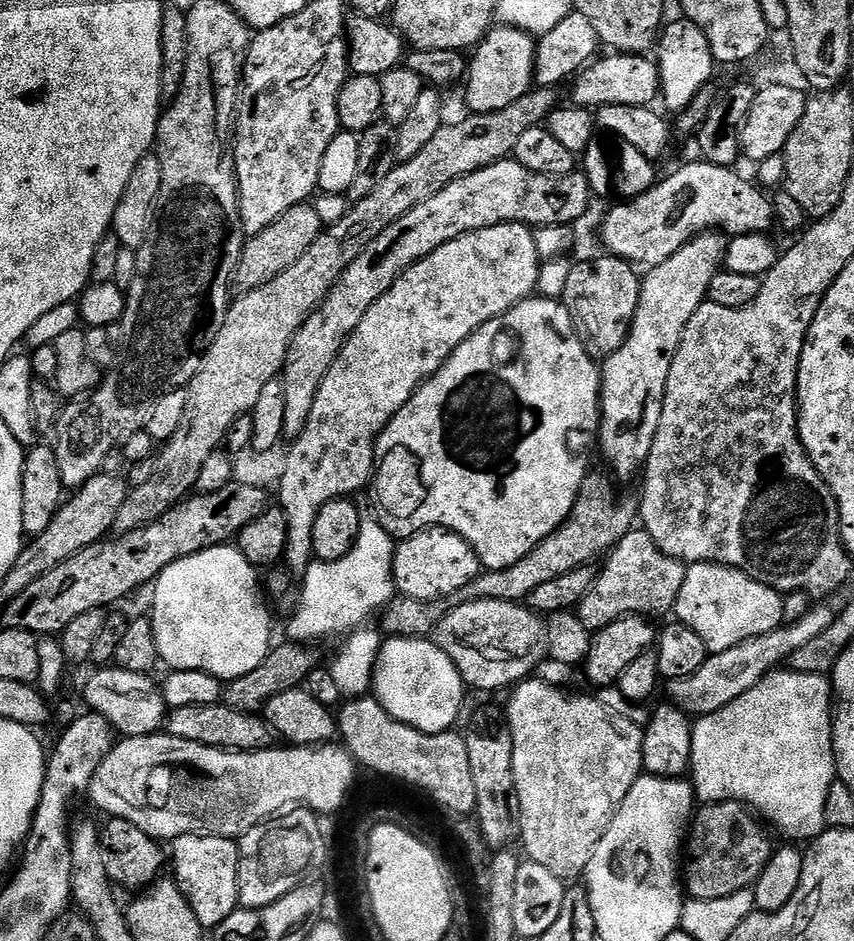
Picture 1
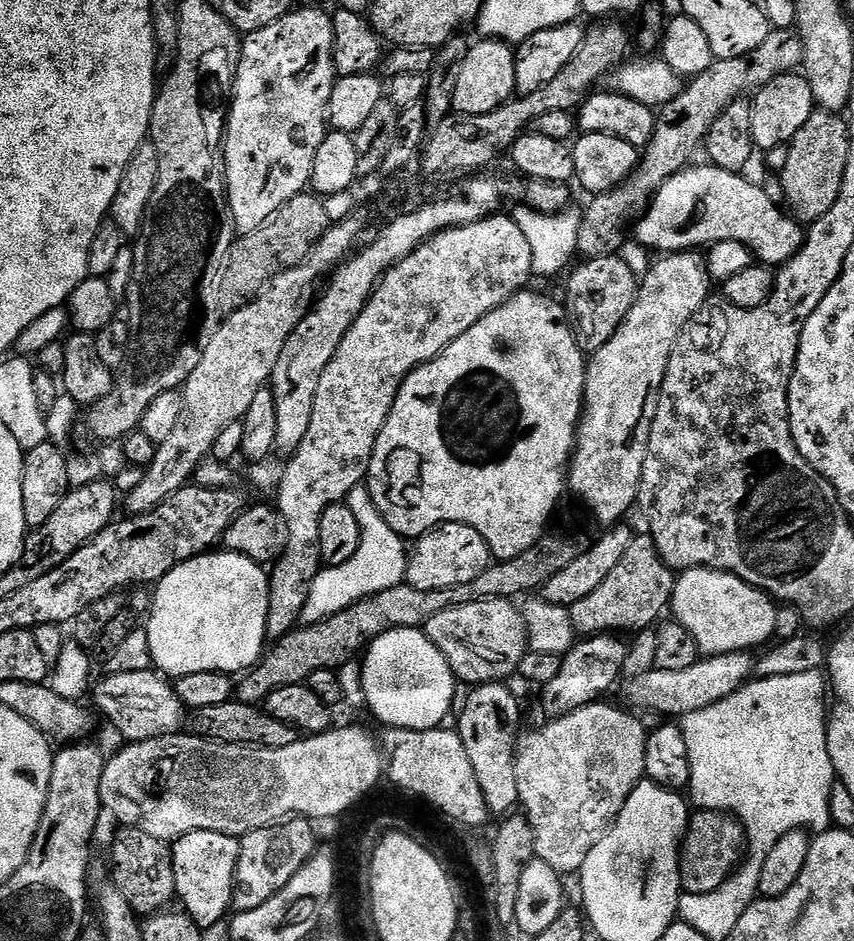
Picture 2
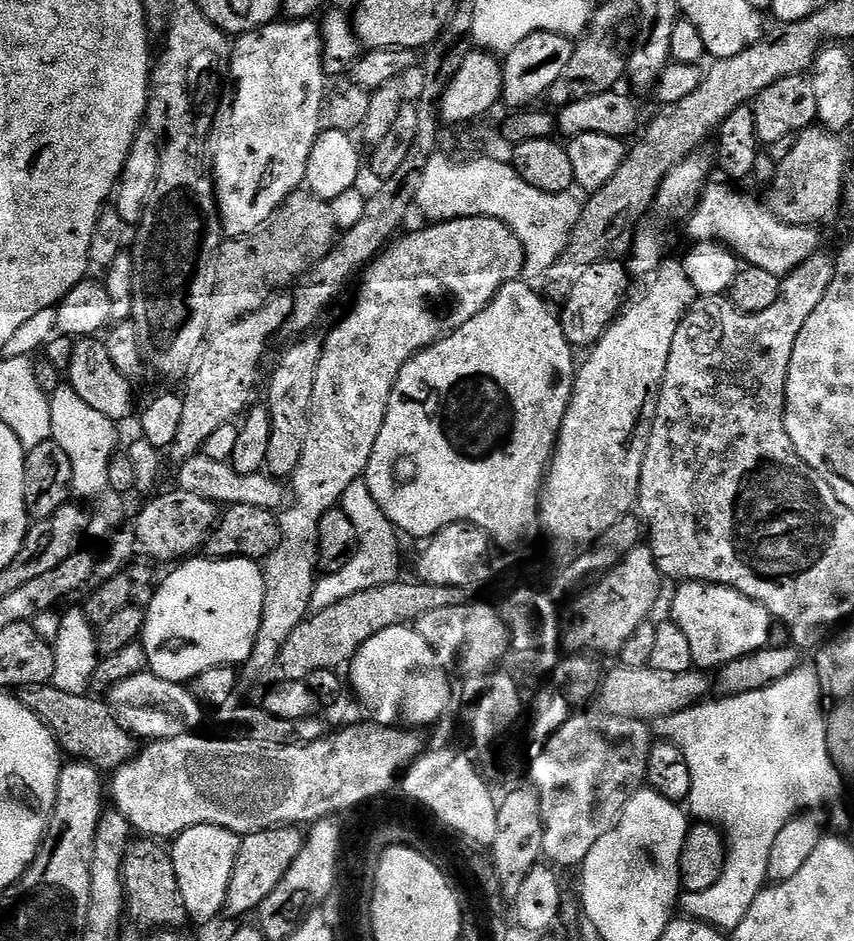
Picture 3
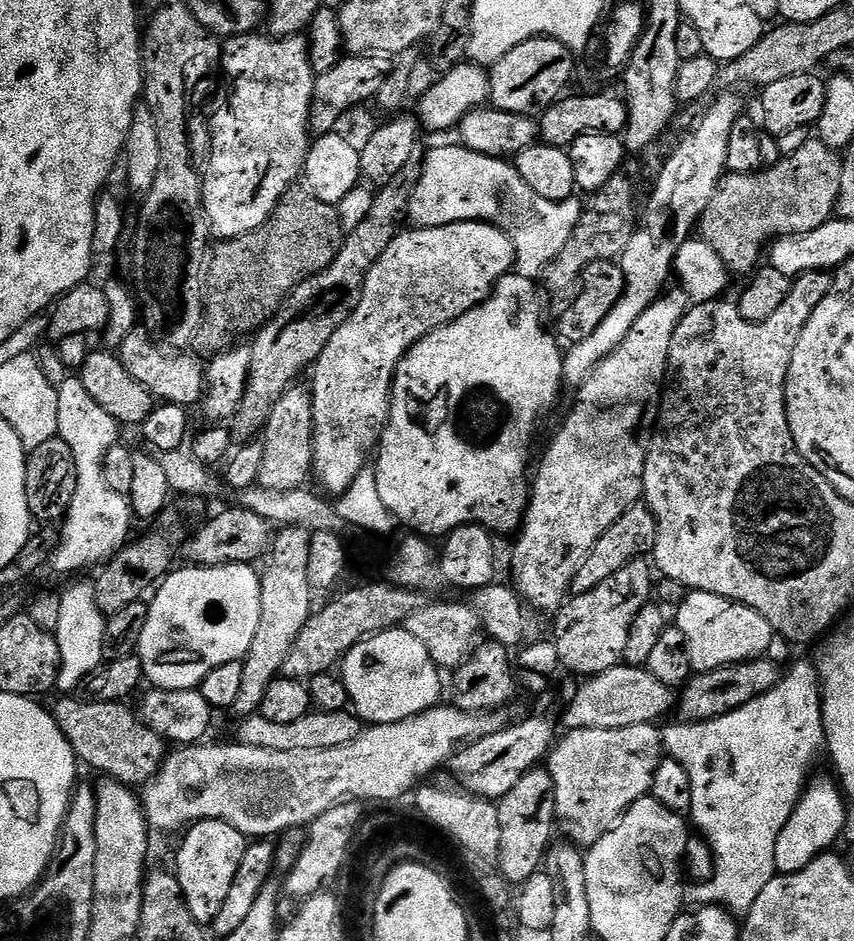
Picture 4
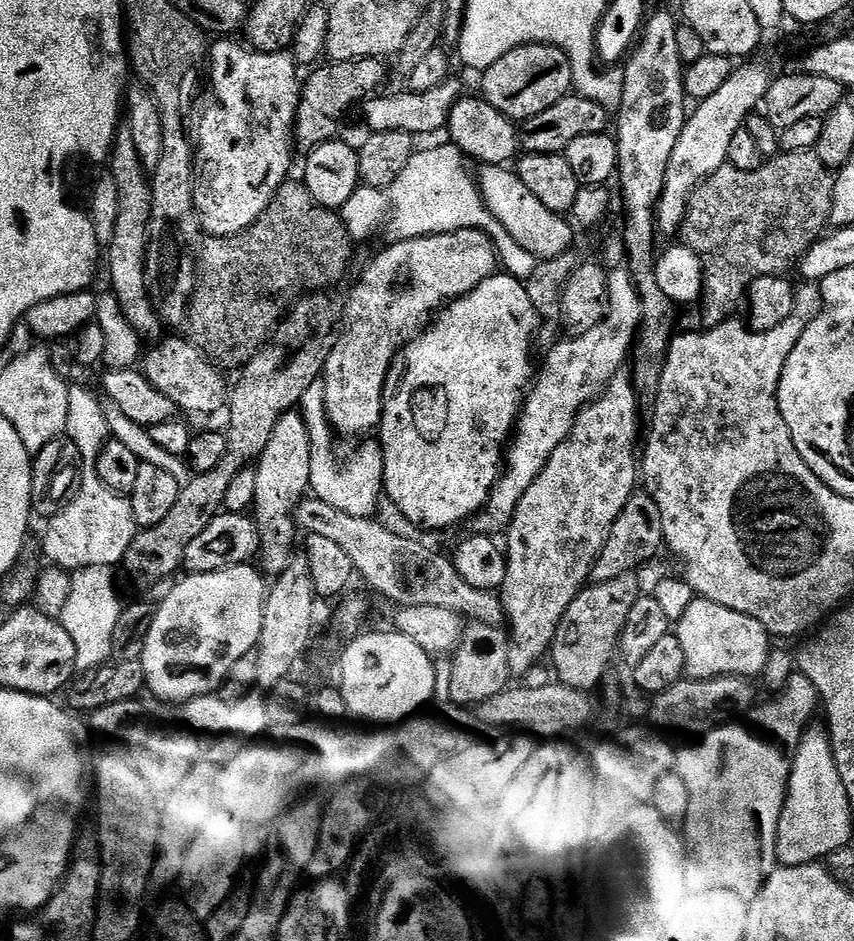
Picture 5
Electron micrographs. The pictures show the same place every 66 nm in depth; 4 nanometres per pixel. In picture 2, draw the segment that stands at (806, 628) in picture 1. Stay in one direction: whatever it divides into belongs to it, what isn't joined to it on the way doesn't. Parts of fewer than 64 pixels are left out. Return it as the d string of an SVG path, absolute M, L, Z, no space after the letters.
M751 651L731 652L721 656L704 656L694 666L686 670L662 670L655 667L652 671L635 677L628 688L628 696L640 708L657 712L660 718L682 718L694 714L694 710L706 710L722 698L730 698L749 683L754 676L754 656Z

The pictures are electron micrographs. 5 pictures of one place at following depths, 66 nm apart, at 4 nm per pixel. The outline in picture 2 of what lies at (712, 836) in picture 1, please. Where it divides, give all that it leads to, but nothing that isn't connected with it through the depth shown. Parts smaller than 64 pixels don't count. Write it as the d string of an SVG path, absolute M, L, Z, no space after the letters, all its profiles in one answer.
M693 811L688 822L688 829L684 831L684 841L680 843L680 887L690 894L710 894L718 890L718 886L725 884L736 873L736 869L740 867L745 856L744 828L736 817L729 812Z

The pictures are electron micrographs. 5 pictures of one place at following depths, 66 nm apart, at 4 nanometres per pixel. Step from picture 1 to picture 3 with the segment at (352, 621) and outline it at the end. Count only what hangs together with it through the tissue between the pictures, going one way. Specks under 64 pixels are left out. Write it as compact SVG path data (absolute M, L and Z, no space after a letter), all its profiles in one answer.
M363 479L355 480L346 490L342 501L344 513L354 522L358 530L360 546L356 549L354 558L342 566L342 570L325 573L317 579L315 592L312 595L313 611L320 611L336 602L348 598L351 594L361 593L362 590L374 589L375 586L382 586L399 579L400 572L400 540L397 529L382 514L378 502L370 494L367 483Z

